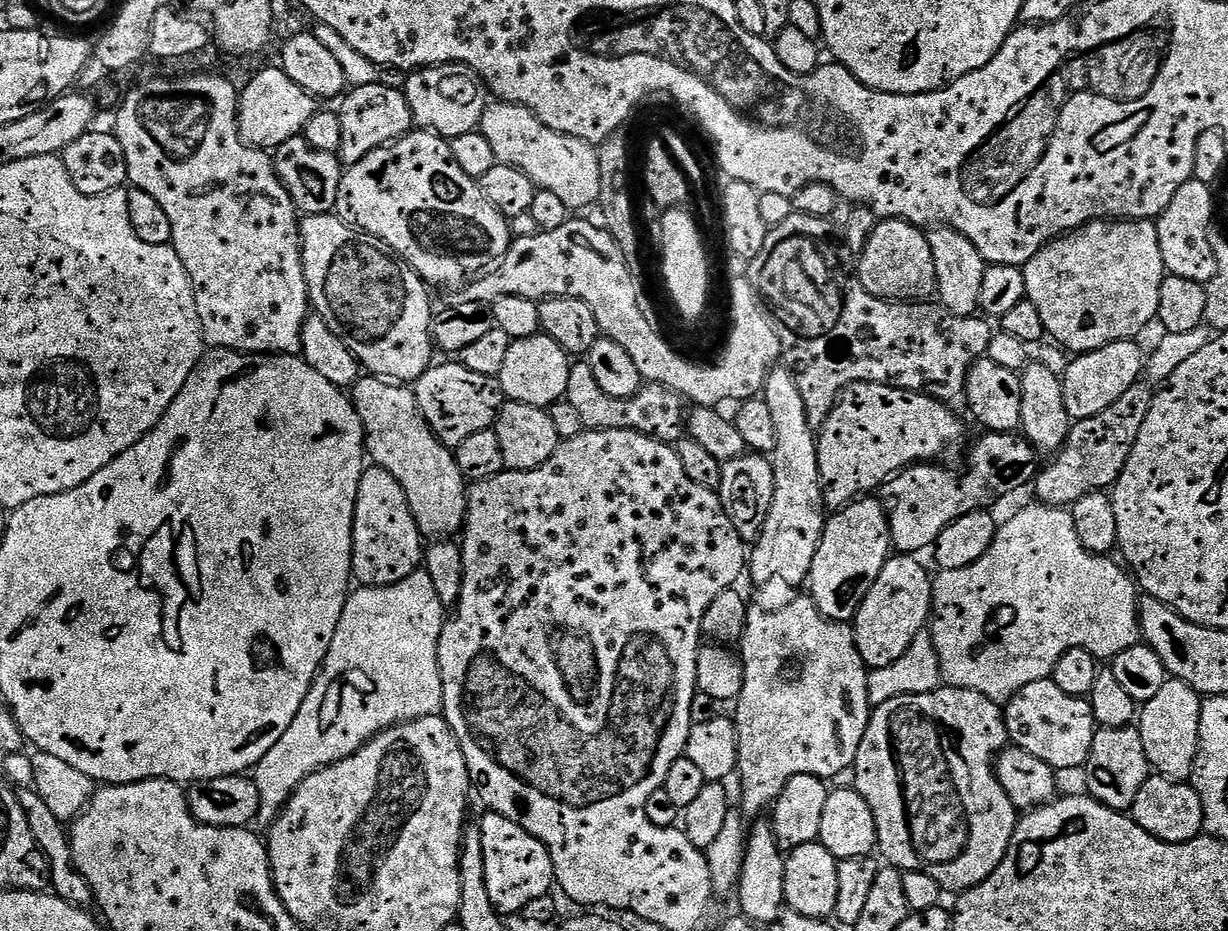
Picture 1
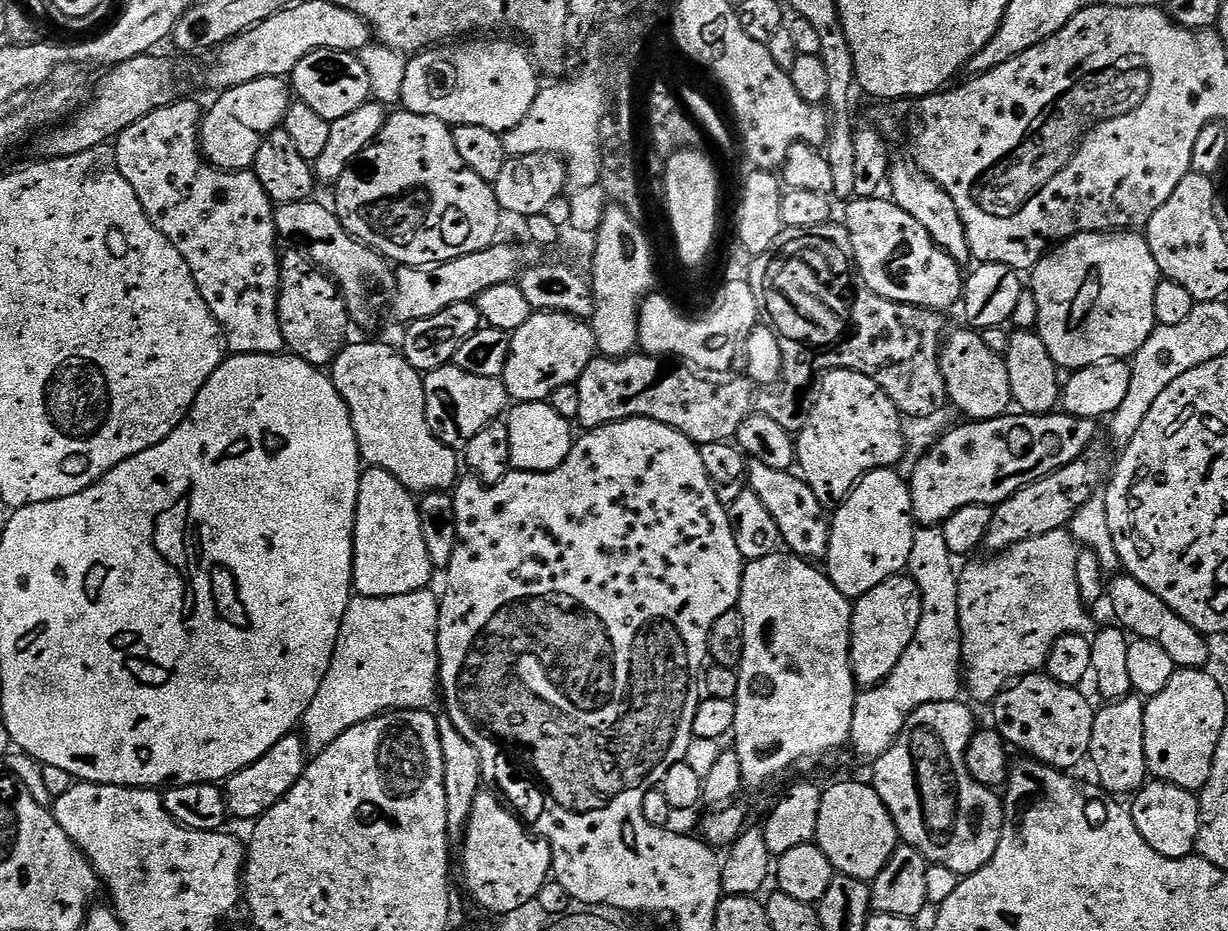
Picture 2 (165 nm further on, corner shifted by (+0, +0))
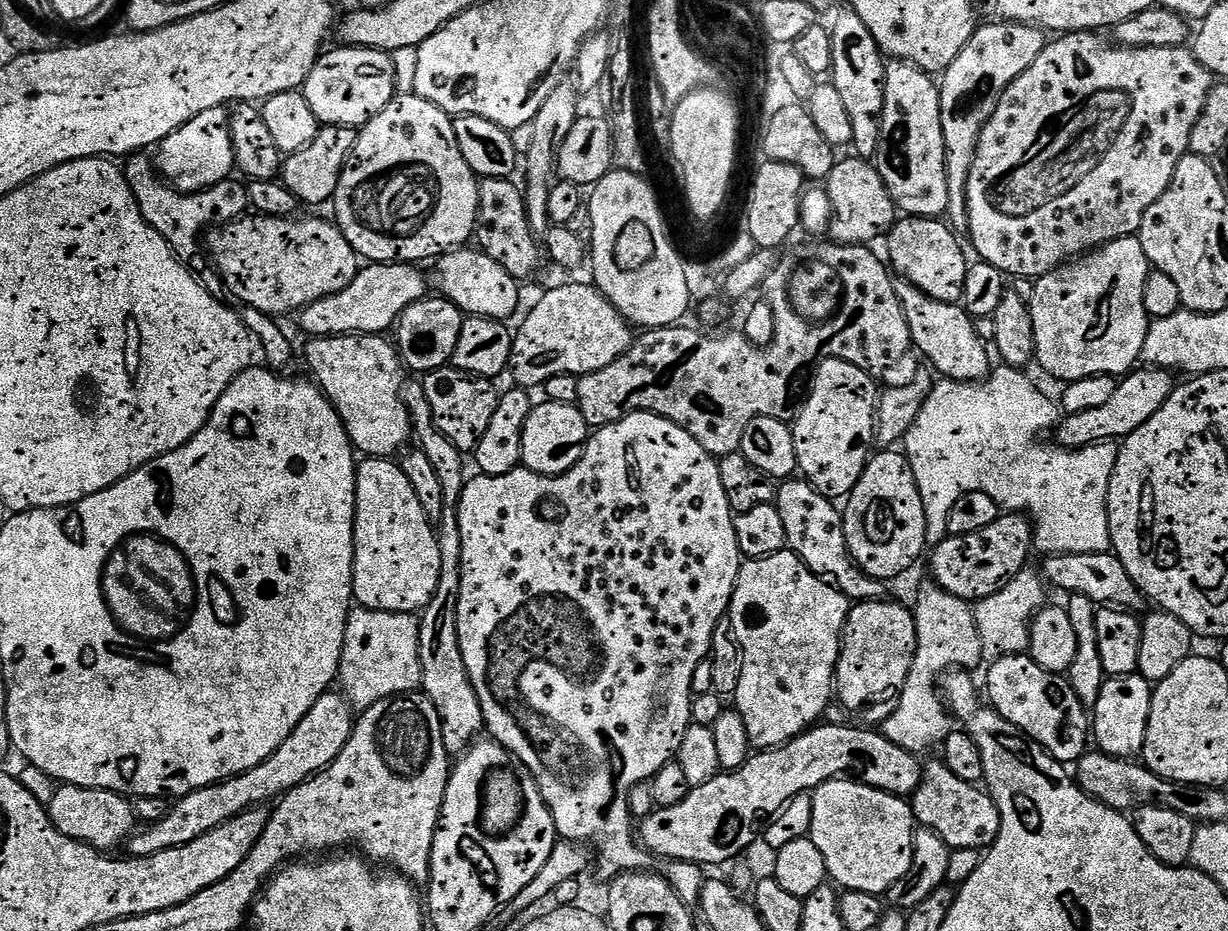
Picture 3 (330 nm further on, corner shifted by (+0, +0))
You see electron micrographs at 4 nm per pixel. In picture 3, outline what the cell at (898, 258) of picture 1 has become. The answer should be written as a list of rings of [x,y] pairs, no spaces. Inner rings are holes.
[[[923,216],[903,217],[893,225],[886,238],[891,267],[928,297],[947,304],[959,303],[964,297],[970,262],[966,260],[958,239],[960,238],[957,233],[941,219]]]

